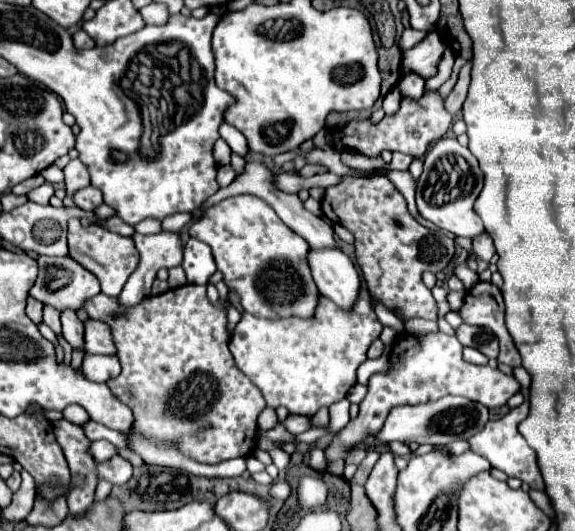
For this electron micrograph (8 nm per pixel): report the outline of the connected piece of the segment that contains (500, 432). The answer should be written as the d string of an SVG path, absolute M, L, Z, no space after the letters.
M526 400L526 402L520 404L518 408L512 408L506 416L502 416L502 418L498 418L498 420L488 420L486 426L484 426L478 434L470 436L468 444L470 444L470 448L472 448L476 454L484 456L494 468L502 470L502 472L508 474L508 476L520 478L522 482L526 482L526 484L528 484L530 488L534 488L534 490L544 490L544 480L542 480L542 472L540 472L538 462L536 462L536 452L526 444L524 436L522 436L520 430L518 430L518 424L528 416L528 406L530 406L530 404L528 404L528 400Z

